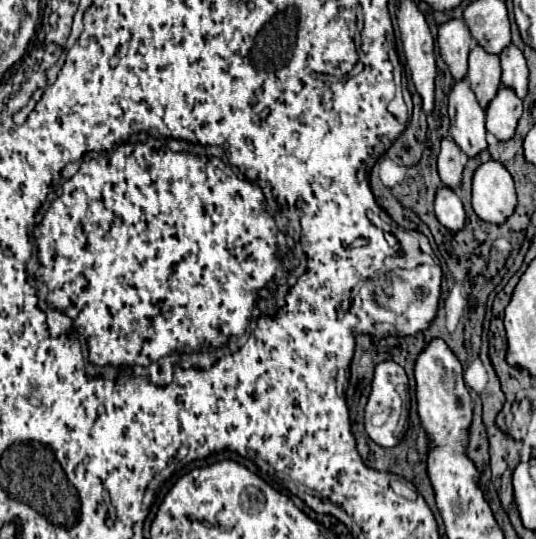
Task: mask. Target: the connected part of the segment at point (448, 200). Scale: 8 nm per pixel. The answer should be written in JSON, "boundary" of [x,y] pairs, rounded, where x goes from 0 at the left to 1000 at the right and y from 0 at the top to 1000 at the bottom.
{"boundary":[[[826,347],[812,365],[812,399],[819,414],[841,429],[860,429],[868,421],[868,388],[849,354]]]}

